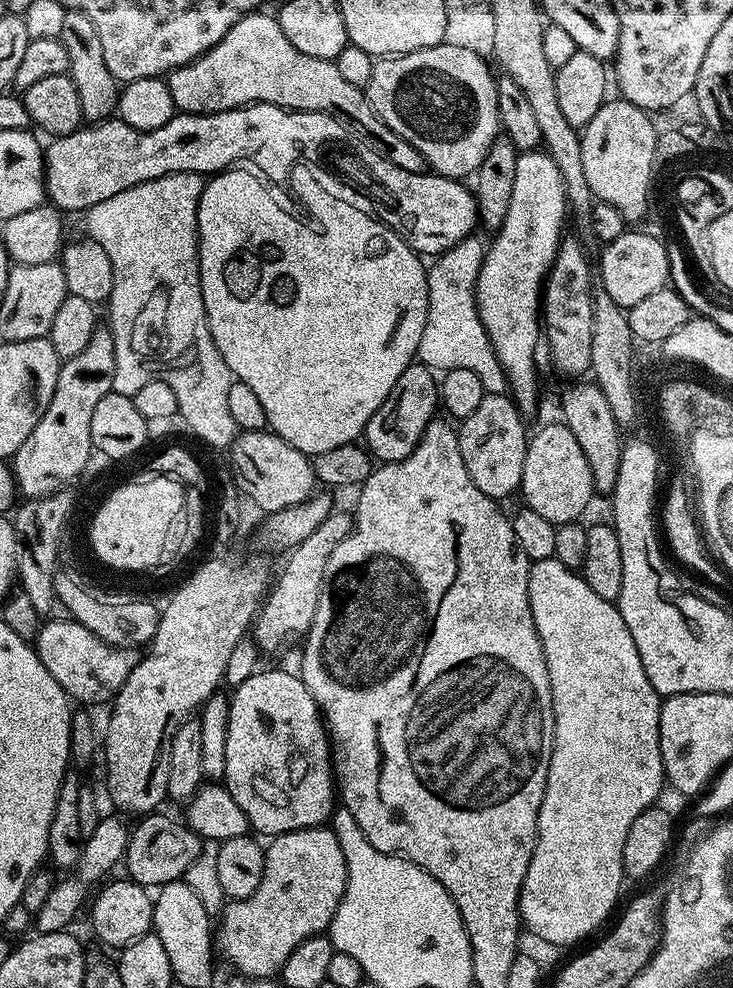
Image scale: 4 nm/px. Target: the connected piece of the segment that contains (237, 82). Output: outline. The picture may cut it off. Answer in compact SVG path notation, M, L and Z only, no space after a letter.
M257 10L244 16L234 26L230 26L227 34L209 52L191 60L186 66L173 68L167 73L170 98L174 98L177 113L202 116L209 112L243 108L246 104L276 104L279 108L291 108L293 112L325 112L337 120L355 143L366 146L366 150L374 150L374 154L386 158L386 162L394 162L394 166L402 166L402 170L425 171L424 155L414 150L414 146L410 146L406 138L394 134L394 130L390 130L390 126L386 126L382 118L378 118L368 101L365 89L345 82L333 61L302 54L302 50L298 50L298 46L294 46L294 42L290 42L290 38L282 34L279 19L275 15L263 16L262 13L263 11Z

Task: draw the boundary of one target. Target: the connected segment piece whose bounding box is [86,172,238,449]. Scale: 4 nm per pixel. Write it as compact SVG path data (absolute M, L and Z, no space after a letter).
M168 172L162 178L154 178L150 182L142 182L138 186L130 186L130 190L122 190L122 194L114 194L114 198L106 198L106 202L98 202L98 206L88 209L86 219L88 219L87 235L102 250L106 250L110 257L110 266L114 270L114 286L112 294L106 301L108 316L112 319L110 331L114 338L114 382L112 391L123 396L133 396L146 382L151 380L164 380L170 390L174 390L174 398L178 398L178 416L188 423L188 428L200 440L205 440L208 444L213 444L216 448L227 449L238 435L238 429L234 418L230 418L230 410L226 410L226 390L233 374L226 366L214 338L210 334L208 325L208 315L204 309L204 299L202 298L202 286L200 285L200 245L196 239L196 211L200 195L204 189L206 180L199 172Z

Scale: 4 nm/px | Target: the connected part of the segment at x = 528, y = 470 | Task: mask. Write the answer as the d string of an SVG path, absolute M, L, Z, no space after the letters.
M563 422L548 424L531 433L519 491L524 492L523 503L527 507L538 510L542 518L557 526L579 521L580 515L587 510L594 497L590 466L586 454L582 454L582 446L578 446L578 438L570 434Z

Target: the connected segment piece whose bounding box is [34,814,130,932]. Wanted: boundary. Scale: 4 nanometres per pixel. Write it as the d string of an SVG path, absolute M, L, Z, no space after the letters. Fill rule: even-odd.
M101 815L98 826L94 826L94 834L90 834L83 841L80 849L80 860L74 869L74 875L80 880L61 879L50 890L50 898L46 898L46 903L42 905L42 910L35 913L34 924L40 932L63 932L69 927L68 923L80 912L80 907L84 904L84 884L92 884L95 880L103 881L109 875L115 864L119 865L127 850L130 824L119 815Z

